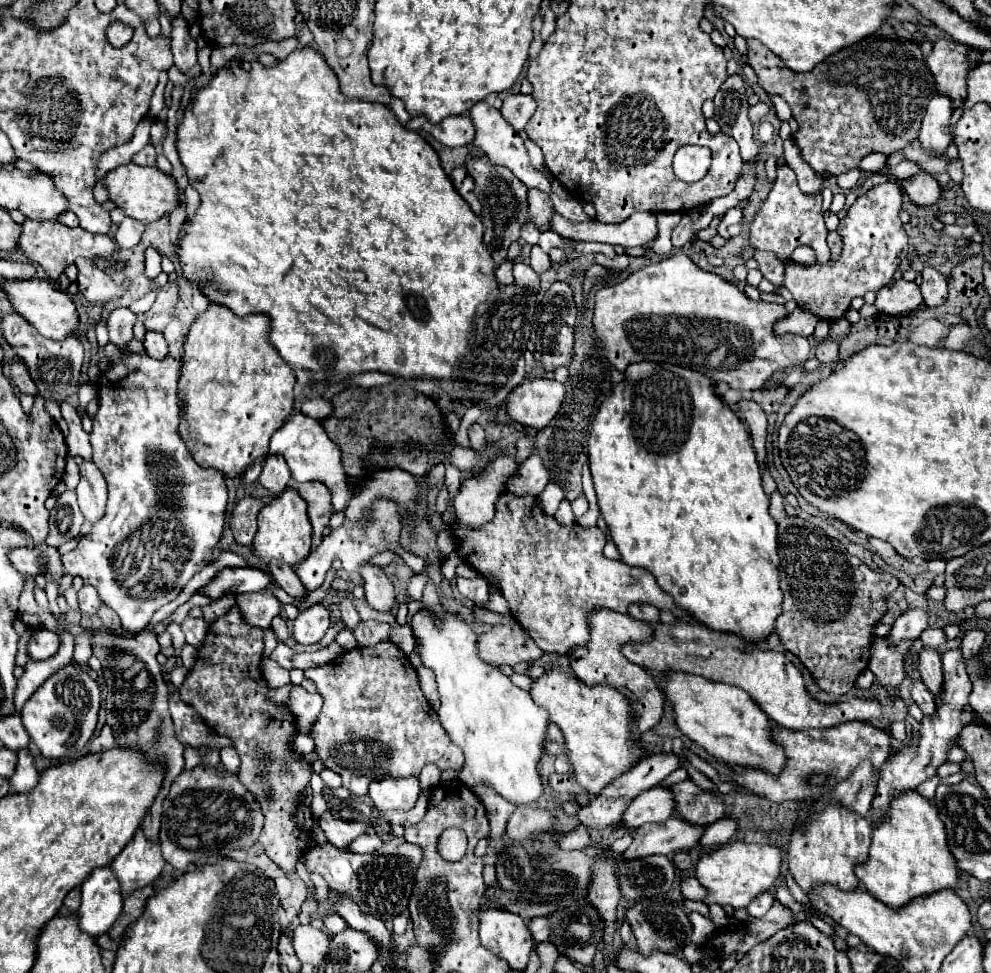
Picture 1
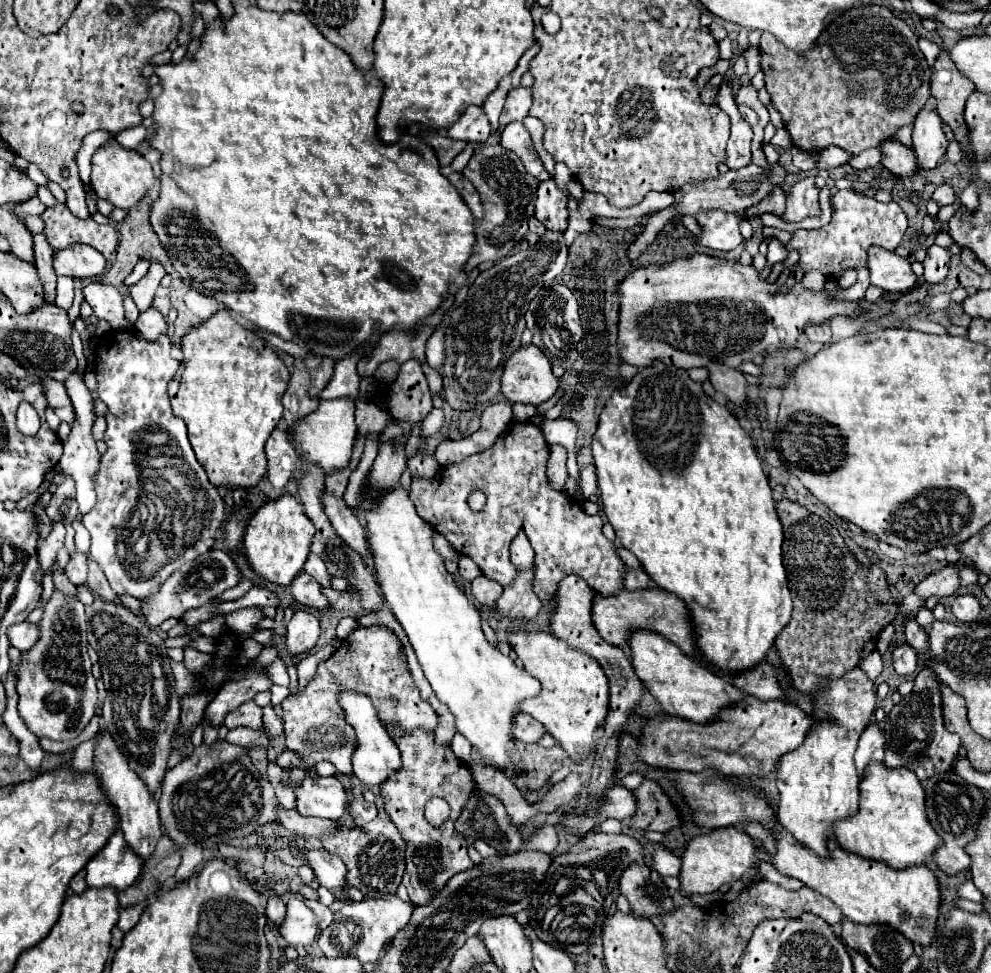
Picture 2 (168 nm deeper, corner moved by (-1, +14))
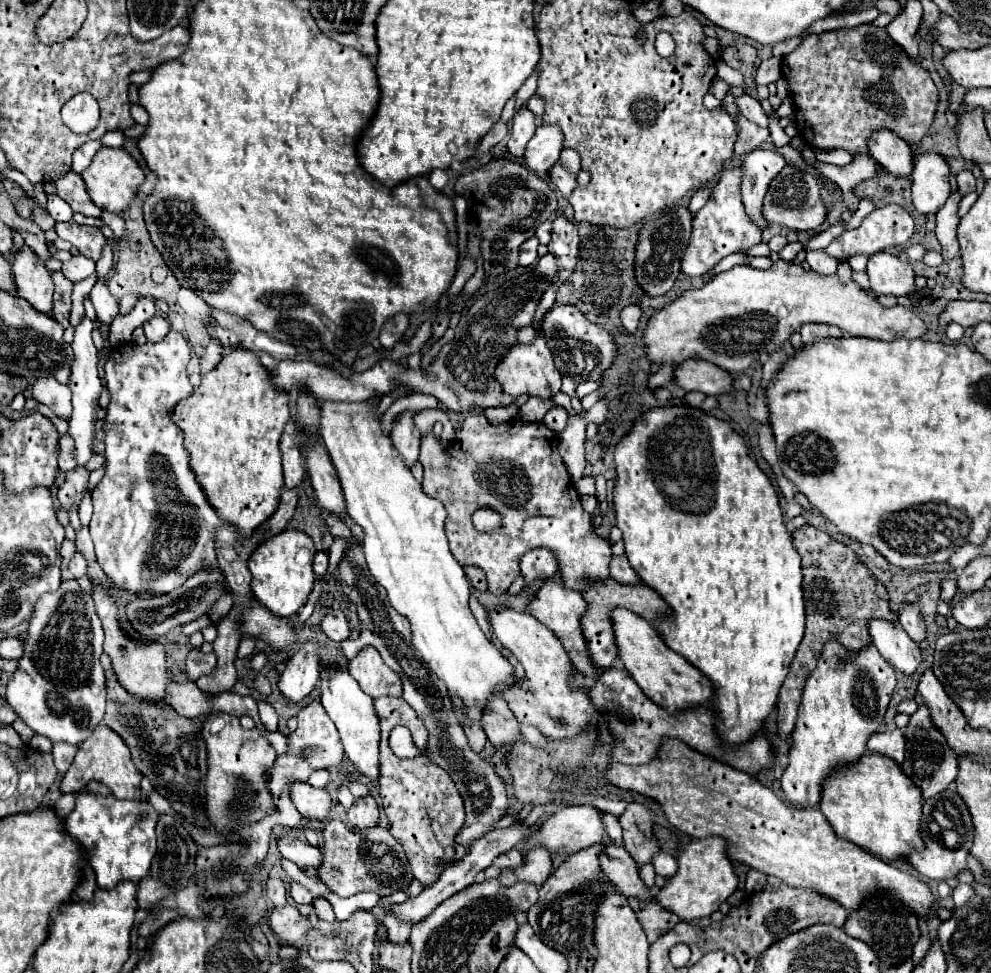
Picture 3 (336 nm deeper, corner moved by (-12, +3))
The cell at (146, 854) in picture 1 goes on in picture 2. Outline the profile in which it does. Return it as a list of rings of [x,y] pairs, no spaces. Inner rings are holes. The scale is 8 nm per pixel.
[[[105,732],[103,740],[99,740],[97,748],[95,748],[95,772],[101,776],[101,784],[105,786],[105,792],[109,796],[109,800],[115,804],[119,816],[121,816],[121,830],[125,836],[125,842],[129,844],[129,848],[133,852],[137,852],[143,860],[147,860],[157,846],[157,840],[161,838],[161,830],[159,830],[159,814],[157,814],[157,804],[151,798],[151,794],[147,792],[145,784],[141,782],[141,778],[129,768],[125,756],[121,754],[121,750],[115,746],[113,738]]]

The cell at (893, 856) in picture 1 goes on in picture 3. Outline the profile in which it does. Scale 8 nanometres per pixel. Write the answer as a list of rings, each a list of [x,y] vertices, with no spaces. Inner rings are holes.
[[[866,751],[860,757],[860,763],[852,763],[848,771],[832,775],[832,779],[824,783],[820,811],[826,815],[838,837],[852,841],[880,859],[902,859],[914,849],[924,849],[918,831],[922,793],[904,775],[900,765],[886,755]]]

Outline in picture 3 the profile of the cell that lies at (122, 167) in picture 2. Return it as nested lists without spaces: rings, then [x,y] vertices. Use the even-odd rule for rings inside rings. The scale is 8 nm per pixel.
[[[100,147],[98,153],[94,155],[92,163],[80,173],[84,179],[86,191],[92,199],[92,203],[100,209],[120,213],[130,205],[130,201],[136,197],[138,185],[144,181],[144,171],[140,165],[126,153],[126,149],[112,149],[112,147]]]

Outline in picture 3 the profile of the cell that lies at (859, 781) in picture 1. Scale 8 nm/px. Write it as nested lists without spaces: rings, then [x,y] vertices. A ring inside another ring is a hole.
[[[902,729],[874,733],[868,739],[868,751],[876,751],[882,755],[892,757],[896,763],[904,761],[904,733]]]

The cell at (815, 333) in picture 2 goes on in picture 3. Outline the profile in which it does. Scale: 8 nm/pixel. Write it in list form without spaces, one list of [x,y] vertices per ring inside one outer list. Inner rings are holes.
[[[806,323],[806,327],[802,327],[800,333],[802,333],[804,343],[812,343],[812,341],[818,341],[818,339],[838,339],[838,337],[842,337],[842,329],[838,329],[834,325],[826,325],[826,323]]]

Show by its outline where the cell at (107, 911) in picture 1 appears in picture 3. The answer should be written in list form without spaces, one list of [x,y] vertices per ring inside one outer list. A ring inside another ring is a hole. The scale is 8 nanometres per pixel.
[[[86,787],[76,793],[76,807],[66,817],[66,833],[76,839],[94,869],[96,883],[102,889],[112,889],[118,881],[128,879],[138,883],[150,871],[156,853],[154,827],[158,811],[150,803],[114,799],[88,791]]]

